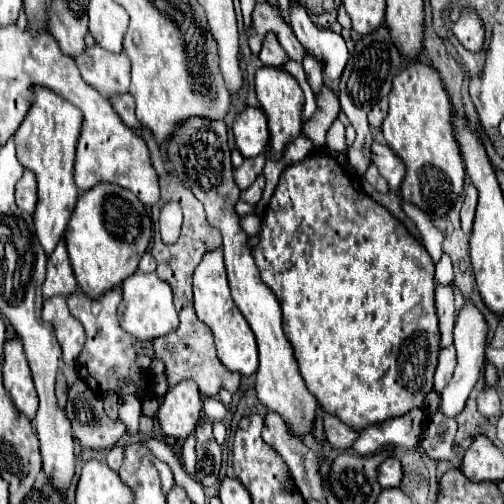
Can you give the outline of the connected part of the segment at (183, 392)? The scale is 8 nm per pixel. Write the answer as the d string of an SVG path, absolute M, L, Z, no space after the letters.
M180 381L172 387L156 413L156 421L164 435L186 439L194 433L196 421L200 419L202 399L194 381Z

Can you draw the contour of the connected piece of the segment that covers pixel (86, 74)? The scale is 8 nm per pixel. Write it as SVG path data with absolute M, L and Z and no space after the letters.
M100 45L84 49L76 59L80 75L108 99L128 91L130 65L124 53L112 53Z

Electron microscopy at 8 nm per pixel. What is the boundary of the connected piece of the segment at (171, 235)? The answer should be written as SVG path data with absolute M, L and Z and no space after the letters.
M168 201L160 209L160 234L165 244L174 244L180 236L182 209L178 201Z

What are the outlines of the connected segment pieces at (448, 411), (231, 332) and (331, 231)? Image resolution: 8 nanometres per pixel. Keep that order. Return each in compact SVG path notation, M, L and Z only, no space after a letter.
M466 301L464 307L462 307L462 311L458 313L456 327L454 327L454 347L456 347L458 363L456 363L456 369L454 369L454 373L452 373L450 383L442 389L442 399L440 399L440 411L442 411L444 417L456 417L456 415L462 413L464 403L466 403L470 391L474 389L478 377L480 377L480 369L482 369L482 365L484 365L486 331L488 331L488 325L486 325L482 313L480 313L470 301Z
M222 249L208 251L200 259L200 263L192 275L192 291L194 291L194 311L196 311L198 319L210 327L212 337L214 337L214 347L216 347L220 361L230 371L238 371L242 375L252 375L258 369L256 339L252 335L250 325L244 321L242 313L236 309L236 305L232 301L228 279L226 279Z
M320 147L320 151L312 151L306 155L300 163L288 165L280 181L274 189L274 195L268 203L268 209L262 217L260 223L260 243L252 247L256 265L262 273L262 281L272 289L276 299L280 301L282 307L282 329L292 345L298 371L308 387L308 391L318 399L322 409L326 413L334 413L340 417L348 427L352 429L362 429L364 425L374 425L382 423L392 417L400 417L408 413L414 407L420 407L424 397L432 391L432 379L434 379L434 369L436 369L436 357L440 351L438 345L438 319L436 319L436 307L434 307L434 263L428 255L428 251L406 231L406 227L382 205L372 201L360 187L360 179L356 171L348 169L344 163L348 163L346 153L336 153L328 147Z

